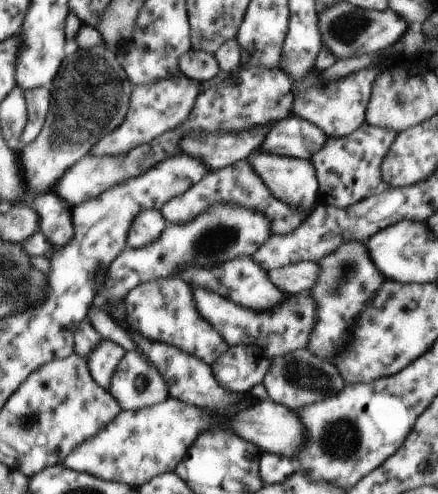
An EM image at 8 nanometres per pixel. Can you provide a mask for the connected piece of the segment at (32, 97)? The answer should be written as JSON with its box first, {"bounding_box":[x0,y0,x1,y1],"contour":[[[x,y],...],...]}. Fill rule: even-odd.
{"bounding_box":[22,88,51,147],"contour":[[[35,88],[25,91],[26,107],[29,111],[29,121],[22,133],[24,147],[38,139],[49,117],[49,105],[51,105],[51,92],[49,88]]]}

